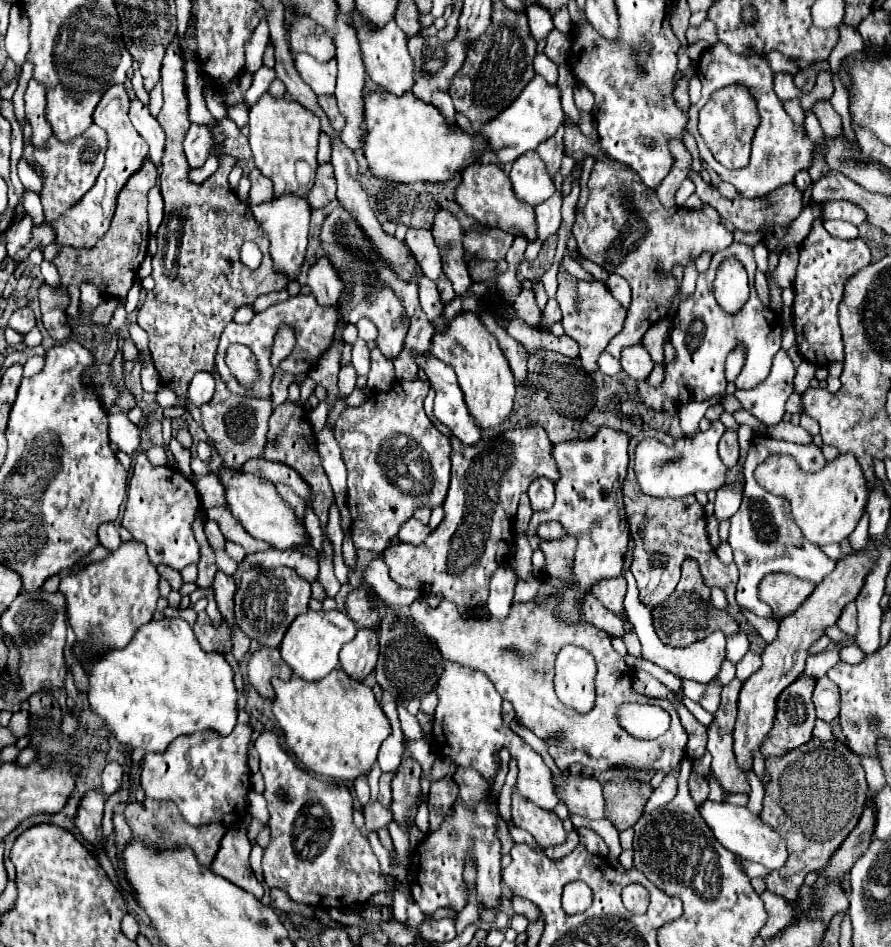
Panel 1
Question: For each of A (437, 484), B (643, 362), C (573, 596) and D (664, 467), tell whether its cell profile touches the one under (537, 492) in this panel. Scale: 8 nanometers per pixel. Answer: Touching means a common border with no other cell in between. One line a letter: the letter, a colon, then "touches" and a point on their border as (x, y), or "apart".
A: apart
B: apart
C: touches (552, 504)
D: apart

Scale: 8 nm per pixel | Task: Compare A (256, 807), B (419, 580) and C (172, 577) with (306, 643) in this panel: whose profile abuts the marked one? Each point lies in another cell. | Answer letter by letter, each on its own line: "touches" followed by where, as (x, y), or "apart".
A: apart
B: apart
C: apart

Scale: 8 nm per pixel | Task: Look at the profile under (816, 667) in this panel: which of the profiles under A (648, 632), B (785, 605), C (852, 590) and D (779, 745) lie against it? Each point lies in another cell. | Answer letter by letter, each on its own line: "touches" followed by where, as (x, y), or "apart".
A: apart
B: apart
C: touches (805, 664)
D: touches (810, 676)

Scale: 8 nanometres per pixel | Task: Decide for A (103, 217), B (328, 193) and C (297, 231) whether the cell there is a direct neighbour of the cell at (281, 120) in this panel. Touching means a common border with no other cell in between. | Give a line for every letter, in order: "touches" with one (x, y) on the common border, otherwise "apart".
A: apart
B: touches (313, 181)
C: touches (290, 193)

